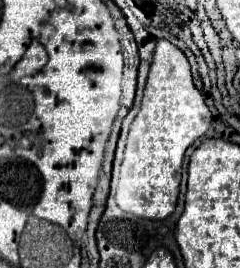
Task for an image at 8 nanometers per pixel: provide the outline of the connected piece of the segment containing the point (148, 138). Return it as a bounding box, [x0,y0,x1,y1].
[116,39,212,221]

